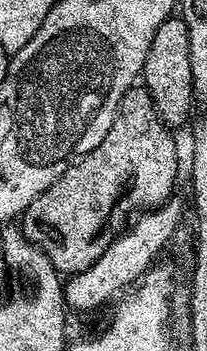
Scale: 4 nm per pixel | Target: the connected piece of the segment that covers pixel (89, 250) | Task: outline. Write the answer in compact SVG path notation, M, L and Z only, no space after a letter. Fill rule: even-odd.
M134 84L117 109L111 128L107 128L107 136L99 140L99 144L82 158L78 158L72 166L68 166L62 174L31 204L19 218L19 229L26 240L35 244L47 260L62 276L81 274L113 243L115 232L123 226L121 217L136 215L138 212L152 210L169 201L174 193L173 185L177 182L177 142L173 139L174 131L166 126L151 100L144 85Z

